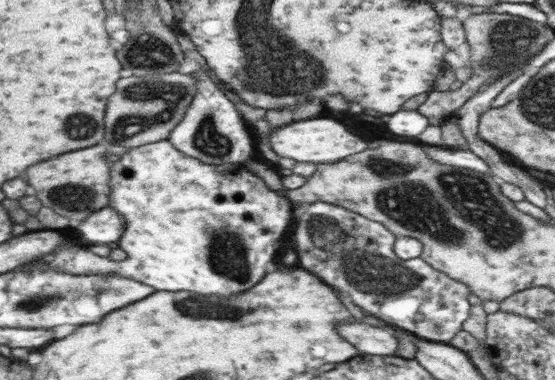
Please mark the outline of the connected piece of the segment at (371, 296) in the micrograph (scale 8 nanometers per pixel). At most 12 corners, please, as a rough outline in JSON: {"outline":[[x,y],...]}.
{"outline":[[295,204],[299,264],[368,315],[448,343],[470,287],[348,208]]}

